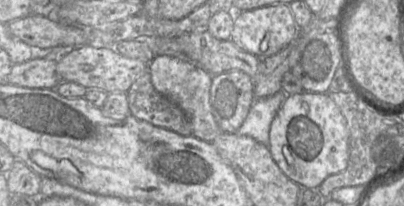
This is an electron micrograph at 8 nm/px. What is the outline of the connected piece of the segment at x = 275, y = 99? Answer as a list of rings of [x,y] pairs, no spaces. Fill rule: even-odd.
[[[280,90],[272,96],[255,99],[237,133],[251,137],[269,148],[270,126],[286,97],[287,94]]]

